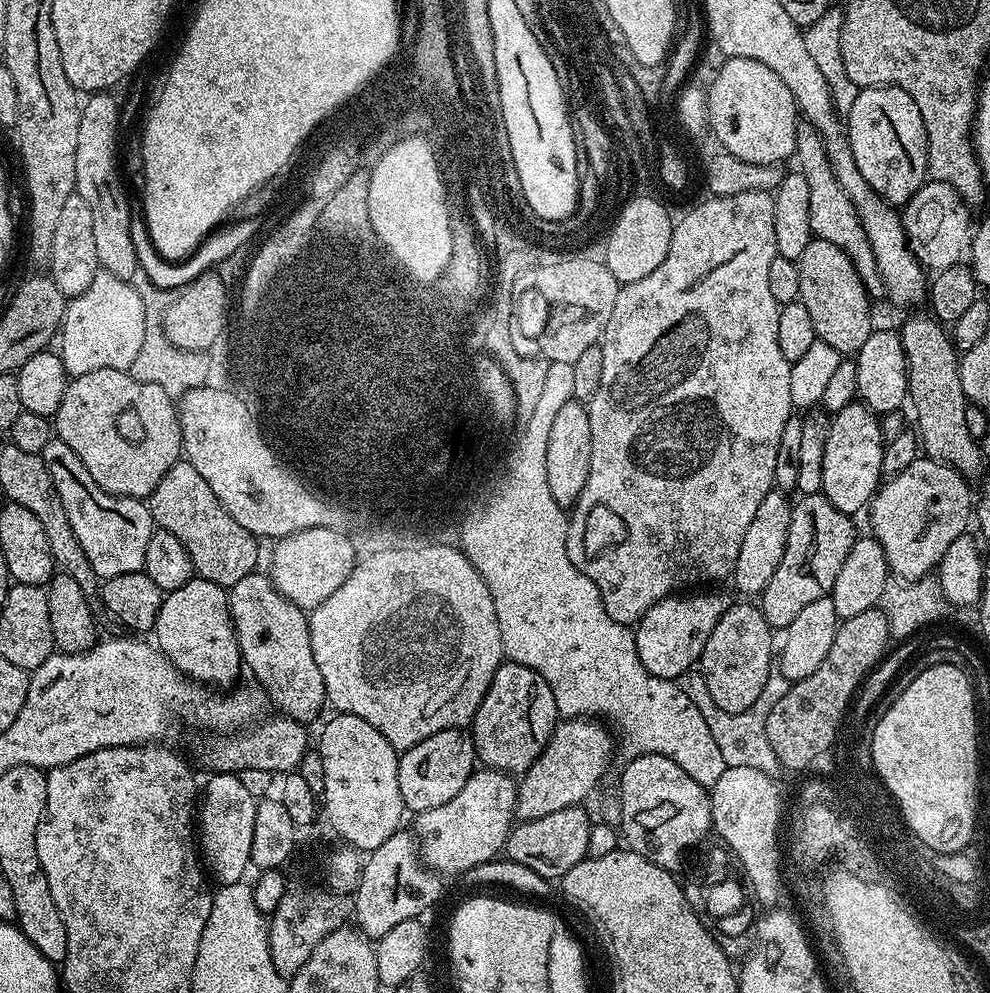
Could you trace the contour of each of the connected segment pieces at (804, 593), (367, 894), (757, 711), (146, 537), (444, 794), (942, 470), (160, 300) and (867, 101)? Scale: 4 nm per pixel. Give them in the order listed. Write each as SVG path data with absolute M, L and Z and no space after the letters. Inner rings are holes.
M823 494L801 495L799 499L792 504L785 553L769 585L758 596L760 613L774 630L788 628L810 602L818 602L818 598L831 593L834 578L838 578L838 570L842 570L850 546L858 539L858 531L852 525L853 517L835 508Z
M406 830L396 832L367 855L360 871L359 882L352 894L352 916L355 925L371 940L384 937L387 931L401 922L419 919L425 915L424 912L439 900L442 892L441 877L420 859L419 844L409 831L406 832Z
M698 668L681 671L677 675L676 681L682 694L686 694L686 698L701 711L702 718L705 719L706 726L709 727L710 734L713 735L714 742L717 743L718 750L721 751L725 767L747 766L769 774L781 771L777 755L774 754L767 737L766 718L769 717L770 710L774 708L775 703L786 694L790 682L784 675L778 670L773 670L767 676L766 685L763 686L761 694L758 694L754 705L748 707L744 712L736 713L728 713L718 707L707 689L704 675Z
M55 438L46 442L42 455L46 462L46 470L50 470L54 490L58 490L58 498L62 498L62 506L66 509L66 515L70 517L70 527L78 537L82 550L86 550L86 558L90 558L90 566L94 566L97 576L107 578L118 574L144 571L146 546L150 543L154 531L152 515L147 503L135 496L111 496L109 492L103 492L98 482L90 478L90 470L82 466L82 458L78 458L78 454L74 454L74 450L66 446L66 442Z
M451 728L438 734L430 734L418 746L408 748L399 753L398 790L402 790L402 802L409 813L419 814L426 810L434 810L434 806L442 806L466 786L466 778L470 778L478 764L476 745L465 729Z
M917 458L913 464L906 466L906 470L902 470L896 476L887 477L881 483L870 505L870 513L872 512L870 532L882 546L886 554L888 571L893 577L912 580L926 576L939 565L946 550L950 550L950 542L967 533L968 519L971 521L974 516L974 496L972 500L968 484L966 477L961 472L953 470L949 464L927 458Z
M142 276L135 281L134 285L142 300L142 305L145 306L145 337L138 354L135 355L130 371L132 377L138 382L162 386L166 394L179 398L189 392L191 388L200 388L200 380L204 380L204 368L208 368L208 364L200 360L202 352L187 352L174 346L170 338L166 338L164 312L174 299L173 293L171 291L168 293L164 288L156 288L154 281Z
M862 88L846 112L846 135L854 162L870 187L893 206L904 206L928 175L928 135L914 106L914 98L901 88Z

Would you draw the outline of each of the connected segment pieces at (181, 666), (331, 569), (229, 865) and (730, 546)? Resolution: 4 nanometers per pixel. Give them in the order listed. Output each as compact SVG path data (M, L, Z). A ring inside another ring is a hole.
M194 578L190 582L186 582L186 586L178 586L178 590L174 590L173 592L167 593L167 595L165 595L162 606L158 610L158 618L156 619L156 627L154 629L154 643L156 647L159 648L161 652L163 652L164 657L166 657L166 659L168 659L168 661L170 661L183 676L188 677L190 680L196 681L197 685L212 686L208 684L217 684L218 687L225 687L224 689L227 689L229 686L235 685L237 683L235 680L239 678L240 672L242 673L240 647L238 646L236 631L232 625L232 615L228 609L228 594L225 589L220 588L214 582L206 582L205 580Z
M334 528L302 530L277 539L275 544L276 549L272 552L272 569L270 569L272 585L287 600L305 610L317 608L319 604L326 602L326 598L330 598L330 594L334 594L334 590L338 590L338 586L342 586L342 582L346 582L346 578L350 578L352 568L356 564L354 549L350 546L347 535Z
M217 772L207 777L208 785L203 785L202 795L198 800L198 848L202 853L203 863L217 885L239 884L245 879L244 871L249 870L251 843L254 841L255 808L257 797L243 784L239 775L231 772Z
M747 192L746 194L707 199L702 201L697 208L690 209L684 217L681 215L675 221L673 236L670 238L669 249L666 250L666 258L662 262L662 266L658 266L658 270L646 274L646 278L638 278L638 282L623 285L618 298L614 298L614 310L610 310L610 322L606 322L604 335L599 344L602 350L602 382L598 382L598 394L594 394L594 398L587 401L586 404L590 418L590 450L592 451L590 454L590 474L586 478L586 486L582 486L582 494L578 498L578 502L570 512L566 550L570 562L574 562L574 566L578 570L582 570L582 574L586 574L586 578L590 578L590 582L594 582L594 586L598 586L598 590L602 594L602 606L606 606L606 614L610 614L610 618L614 618L614 622L622 622L629 626L635 625L640 617L646 614L646 610L650 606L673 595L677 590L683 589L680 588L683 584L700 584L703 580L726 579L727 581L733 575L742 538L745 537L746 530L749 529L750 522L753 521L754 514L757 513L763 498L774 488L774 466L778 458L778 442L782 439L782 430L786 426L786 422L794 415L794 409L790 402L790 370L792 366L789 360L782 358L782 350L778 350L778 314L782 306L776 301L774 294L770 294L770 262L774 262L774 258L777 256L776 239L774 238L773 193Z

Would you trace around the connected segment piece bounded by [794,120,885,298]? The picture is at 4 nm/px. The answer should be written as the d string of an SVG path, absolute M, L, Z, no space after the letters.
M801 121L796 127L794 158L796 163L798 162L799 172L809 184L809 219L813 237L833 242L838 246L854 264L869 297L883 297L884 283L877 268L877 259L874 258L873 248L864 232L857 208L837 182L829 156L826 154L824 140L808 121Z

